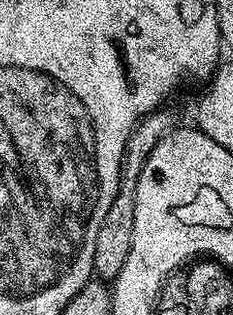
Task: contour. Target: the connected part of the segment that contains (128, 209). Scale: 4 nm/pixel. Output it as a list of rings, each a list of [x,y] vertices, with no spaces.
[[[157,109],[145,115],[130,133],[120,166],[120,188],[114,201],[110,201],[110,209],[106,209],[106,217],[102,217],[98,237],[94,237],[92,270],[97,280],[115,281],[118,273],[122,273],[122,265],[126,265],[126,257],[130,257],[130,244],[134,241],[134,193],[138,177],[142,173],[142,165],[146,165],[146,157],[150,157],[154,145],[158,145],[158,141],[166,137],[166,133],[177,126],[177,123],[178,119],[168,109]]]

